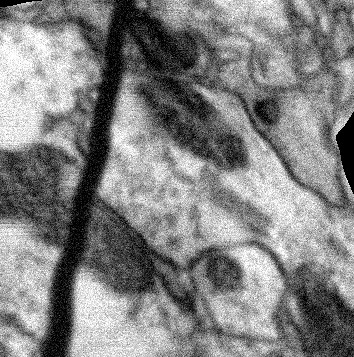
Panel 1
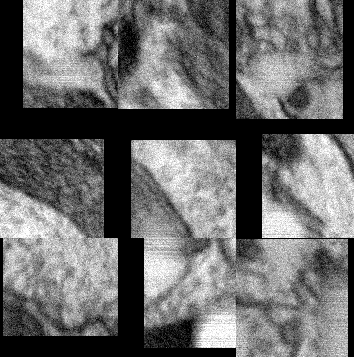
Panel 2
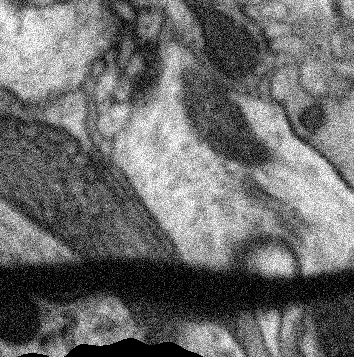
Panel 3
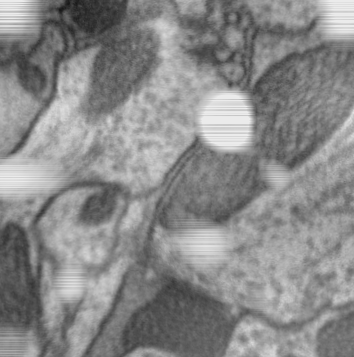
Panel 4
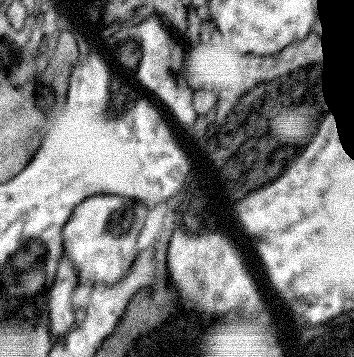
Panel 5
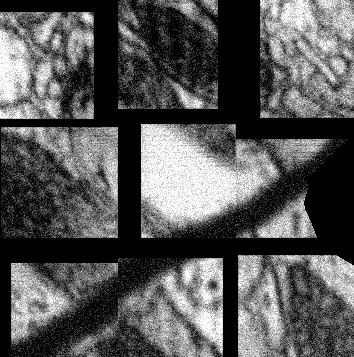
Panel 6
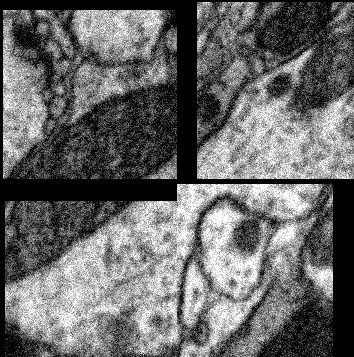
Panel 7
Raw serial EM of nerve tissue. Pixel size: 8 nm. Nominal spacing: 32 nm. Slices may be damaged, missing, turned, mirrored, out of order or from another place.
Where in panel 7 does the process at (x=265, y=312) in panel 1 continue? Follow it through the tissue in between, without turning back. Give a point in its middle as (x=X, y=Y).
(x=231, y=243)

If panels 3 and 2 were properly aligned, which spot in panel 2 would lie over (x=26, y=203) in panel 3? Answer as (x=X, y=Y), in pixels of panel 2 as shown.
(x=29, y=186)

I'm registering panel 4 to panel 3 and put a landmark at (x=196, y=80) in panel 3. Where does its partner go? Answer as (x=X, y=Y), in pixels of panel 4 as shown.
(x=135, y=44)

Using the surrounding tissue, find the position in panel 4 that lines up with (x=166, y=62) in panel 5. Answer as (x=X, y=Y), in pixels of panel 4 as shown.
(x=186, y=44)

